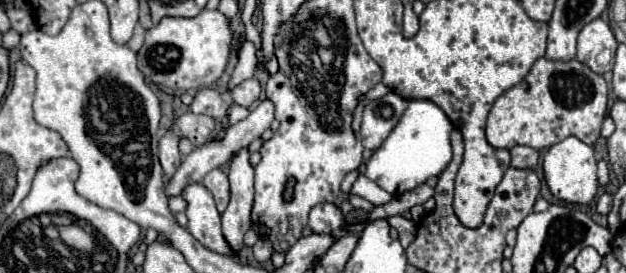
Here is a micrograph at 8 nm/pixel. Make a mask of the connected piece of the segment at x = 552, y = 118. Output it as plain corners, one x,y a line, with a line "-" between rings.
545,57
537,59
531,67
529,75
509,91
505,91
491,107
485,127
485,137
489,145
495,149
511,149
515,145
527,145
533,149
547,149
559,141
563,141
569,135
575,135
587,145
593,145
601,135
601,123
605,119
607,109
607,83
601,75
593,73
587,65
573,61
549,61

